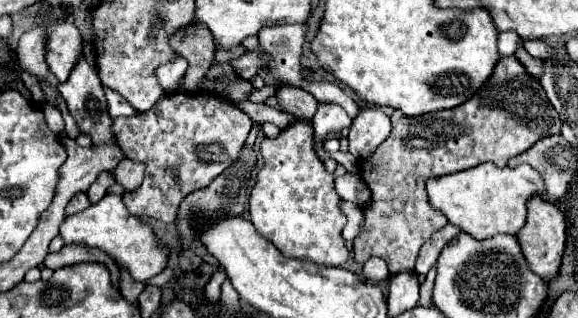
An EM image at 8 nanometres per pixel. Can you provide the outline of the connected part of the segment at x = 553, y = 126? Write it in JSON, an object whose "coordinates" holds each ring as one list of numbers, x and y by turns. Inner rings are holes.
{"coordinates":[[502,57,488,79,488,83,466,103,444,109,436,113,426,113,422,117,404,117,402,111,392,113,392,133,390,137,364,161,360,161,360,177,368,185,372,193,372,205,364,207,364,227,354,239,354,261,364,265,370,257,380,257,386,261,392,275,408,271,414,271,414,263,418,257,420,247,432,237,434,231,442,229,448,219,442,211,436,211,430,207,430,201,426,197,426,179,430,177,442,177,448,173,458,173,470,167,476,167,484,161,492,161,498,167,506,167,510,157,516,157,530,149,538,139,546,135,560,133,560,117,556,109,548,103,544,89,540,83,530,77,522,63,516,57]]}

